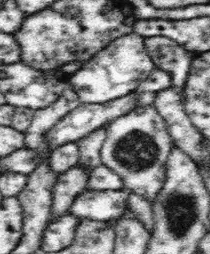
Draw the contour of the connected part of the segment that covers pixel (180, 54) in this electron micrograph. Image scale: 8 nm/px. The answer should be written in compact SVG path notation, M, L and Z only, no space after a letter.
M166 36L144 38L144 46L152 57L155 67L169 74L172 87L180 93L183 102L183 90L192 68L192 52Z

